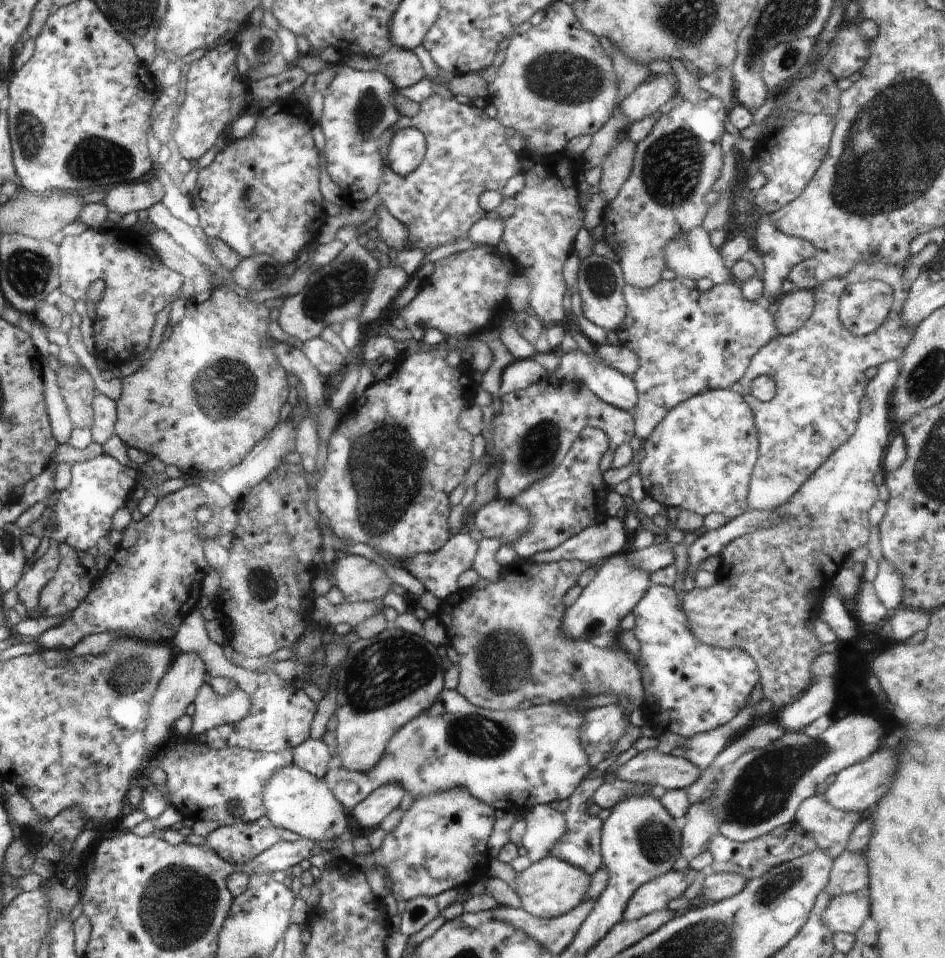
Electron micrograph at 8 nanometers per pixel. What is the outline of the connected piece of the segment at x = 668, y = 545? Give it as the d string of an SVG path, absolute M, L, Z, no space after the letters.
M668 540L642 550L635 549L633 552L627 553L628 562L632 562L640 570L651 574L656 570L670 566L674 562L673 547L675 547L674 543Z

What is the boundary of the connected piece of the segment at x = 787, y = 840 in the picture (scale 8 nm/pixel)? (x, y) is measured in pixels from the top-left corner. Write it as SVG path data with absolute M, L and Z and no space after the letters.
M796 820L790 824L776 827L772 832L751 841L738 842L726 838L724 835L712 836L708 840L708 850L713 856L711 868L714 874L736 874L744 880L752 880L766 874L771 868L780 866L793 858L800 858L808 852L818 850L818 844L809 832L806 832Z

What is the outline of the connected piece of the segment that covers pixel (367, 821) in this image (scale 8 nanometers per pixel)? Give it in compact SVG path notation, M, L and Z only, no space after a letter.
M384 784L371 792L348 813L354 815L366 833L378 828L382 821L400 806L404 790L400 784Z

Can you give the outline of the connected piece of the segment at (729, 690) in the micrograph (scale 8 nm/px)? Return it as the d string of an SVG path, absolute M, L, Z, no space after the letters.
M651 584L644 598L636 603L633 614L636 625L632 632L640 643L641 681L645 692L642 707L647 724L662 728L664 733L692 738L726 724L748 704L750 693L760 682L756 663L749 654L738 648L724 650L700 642L690 630L688 616L682 610L682 600L672 585Z

